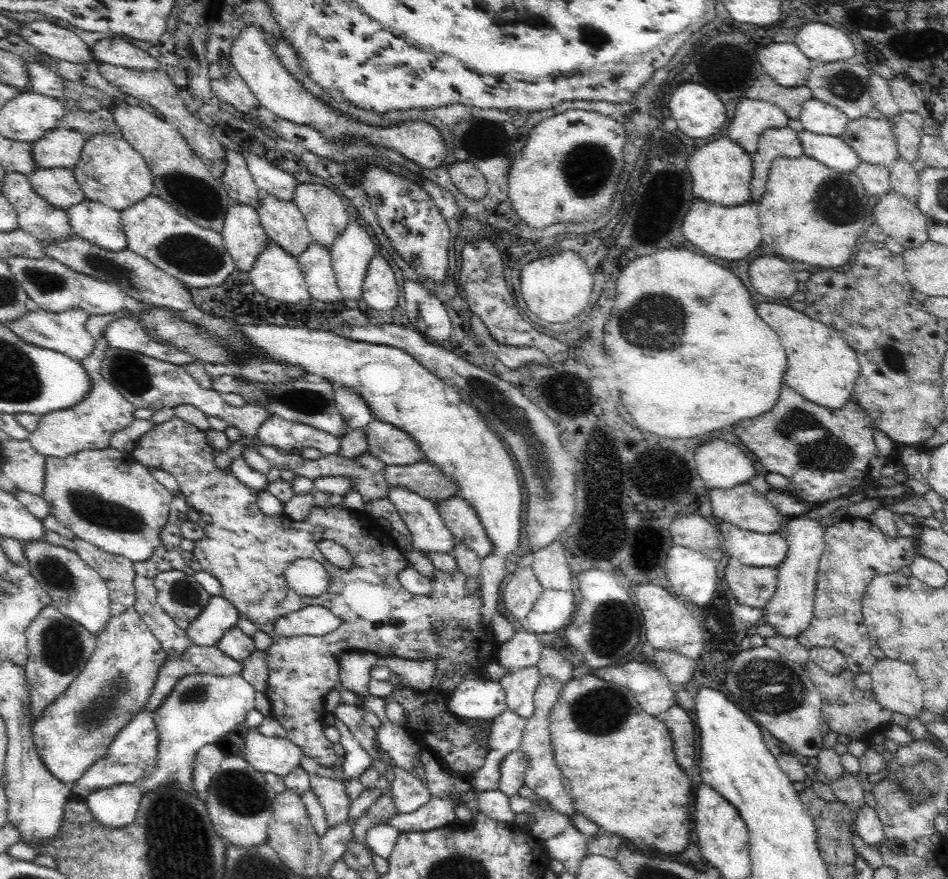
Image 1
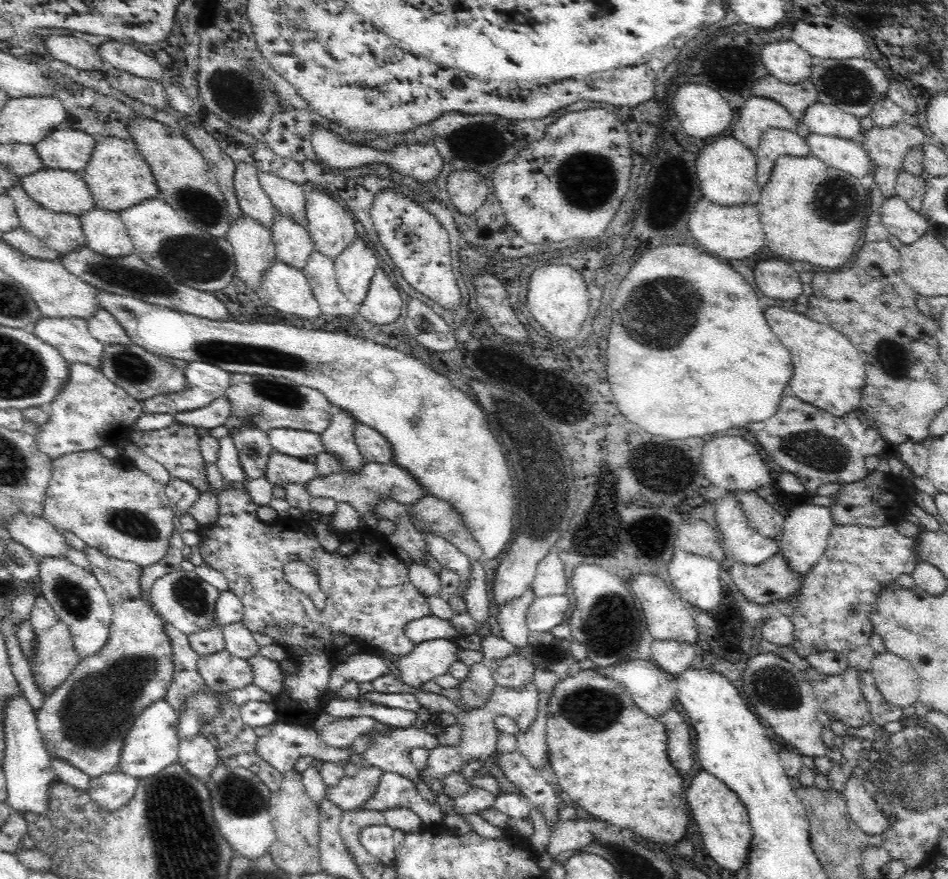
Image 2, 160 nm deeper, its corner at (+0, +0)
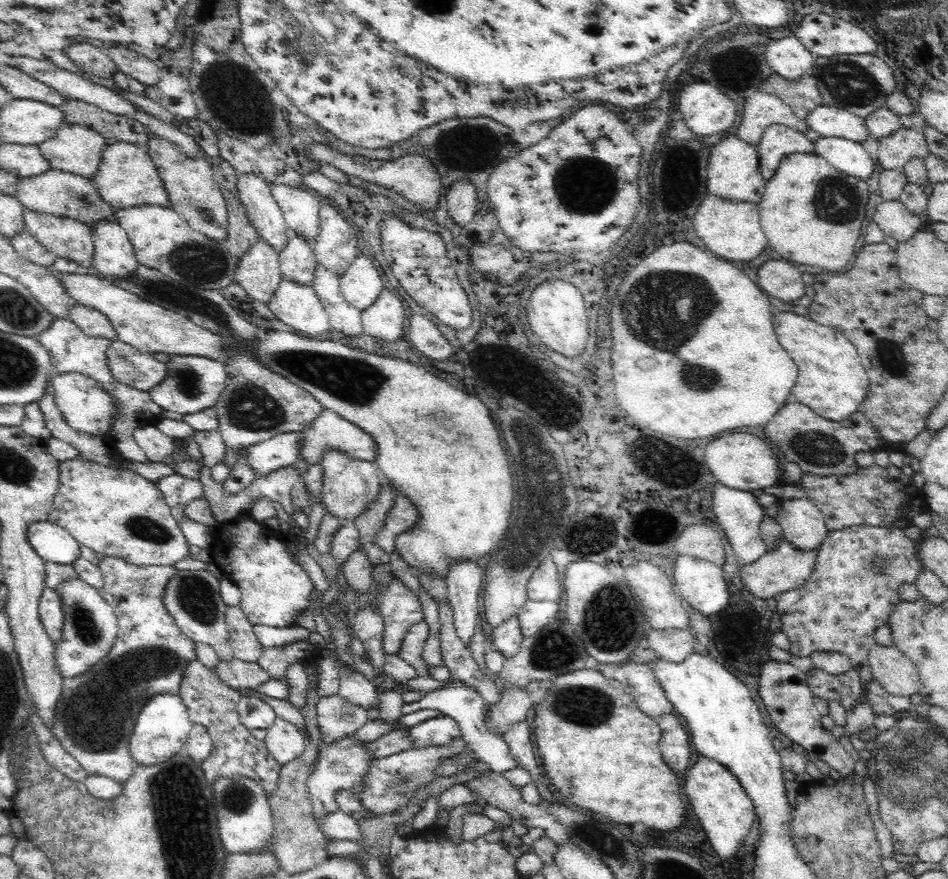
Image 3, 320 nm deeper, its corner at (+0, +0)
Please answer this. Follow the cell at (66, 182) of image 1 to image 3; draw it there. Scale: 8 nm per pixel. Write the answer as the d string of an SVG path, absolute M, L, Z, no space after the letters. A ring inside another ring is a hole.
M50 169L38 176L20 179L15 197L27 210L49 217L72 218L86 224L91 230L100 222L118 223L116 209L100 197L100 192L90 179L64 171Z

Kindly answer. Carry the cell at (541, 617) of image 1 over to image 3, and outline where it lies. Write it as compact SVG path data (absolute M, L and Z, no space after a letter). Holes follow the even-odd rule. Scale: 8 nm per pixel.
M527 599L516 616L518 623L520 623L522 638L536 634L548 624L548 618L556 616L557 612L558 601L540 602Z

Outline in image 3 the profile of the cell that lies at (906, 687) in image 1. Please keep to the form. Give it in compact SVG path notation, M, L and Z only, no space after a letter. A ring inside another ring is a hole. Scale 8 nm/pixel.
M874 644L869 650L869 663L874 679L892 696L918 693L919 673L913 663L895 645Z

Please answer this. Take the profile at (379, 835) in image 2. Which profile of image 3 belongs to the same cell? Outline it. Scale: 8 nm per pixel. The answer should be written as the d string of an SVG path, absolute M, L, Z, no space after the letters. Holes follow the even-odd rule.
M340 810L322 817L316 817L315 822L326 840L360 840L357 820Z

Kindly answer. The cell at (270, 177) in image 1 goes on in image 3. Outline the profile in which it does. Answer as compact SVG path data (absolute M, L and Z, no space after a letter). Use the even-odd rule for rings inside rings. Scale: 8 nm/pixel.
M272 186L272 195L281 208L287 228L314 248L320 226L322 201L310 192L288 186Z

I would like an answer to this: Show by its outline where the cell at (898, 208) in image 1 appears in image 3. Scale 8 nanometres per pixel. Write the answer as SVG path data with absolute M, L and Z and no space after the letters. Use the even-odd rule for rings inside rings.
M899 200L883 201L878 204L872 221L885 236L902 243L917 234L923 224L923 217L909 212Z

